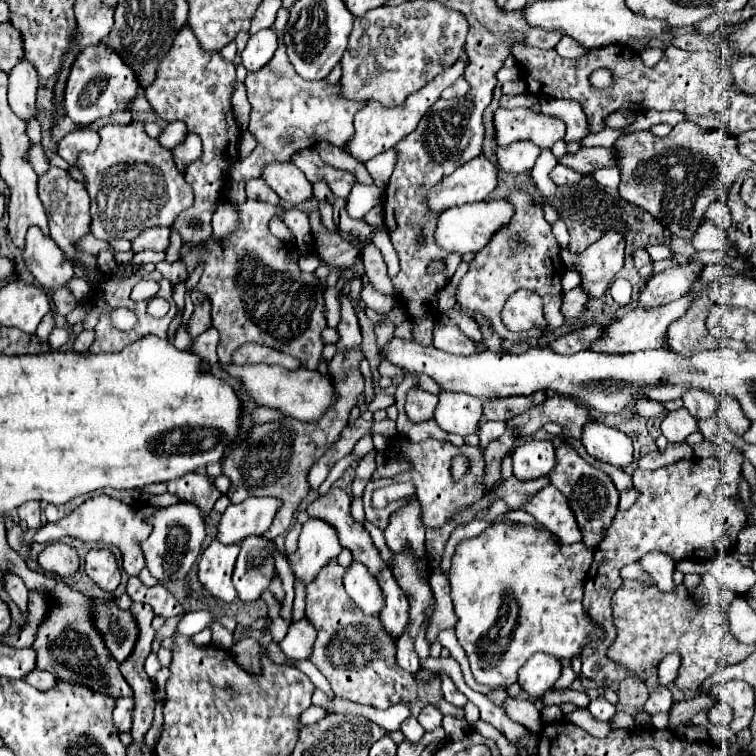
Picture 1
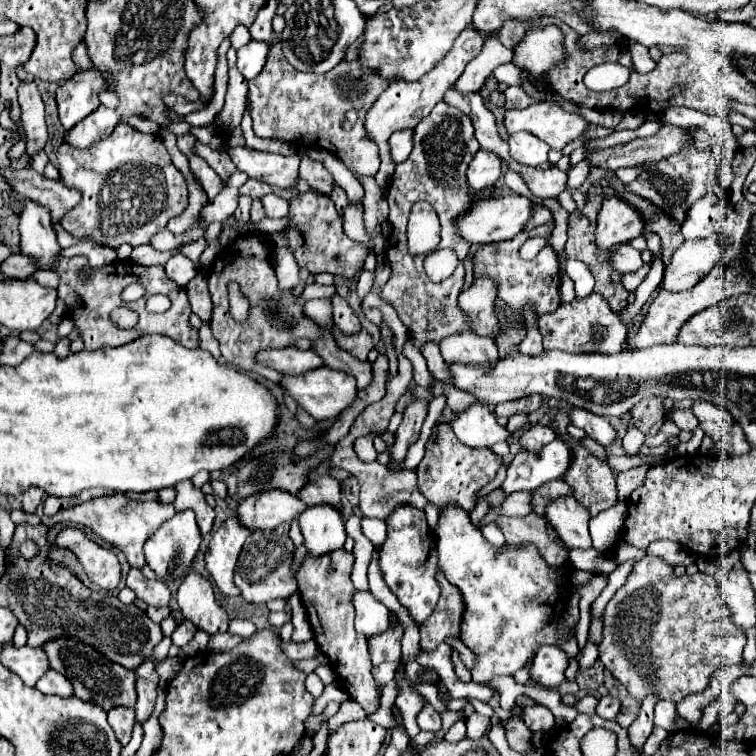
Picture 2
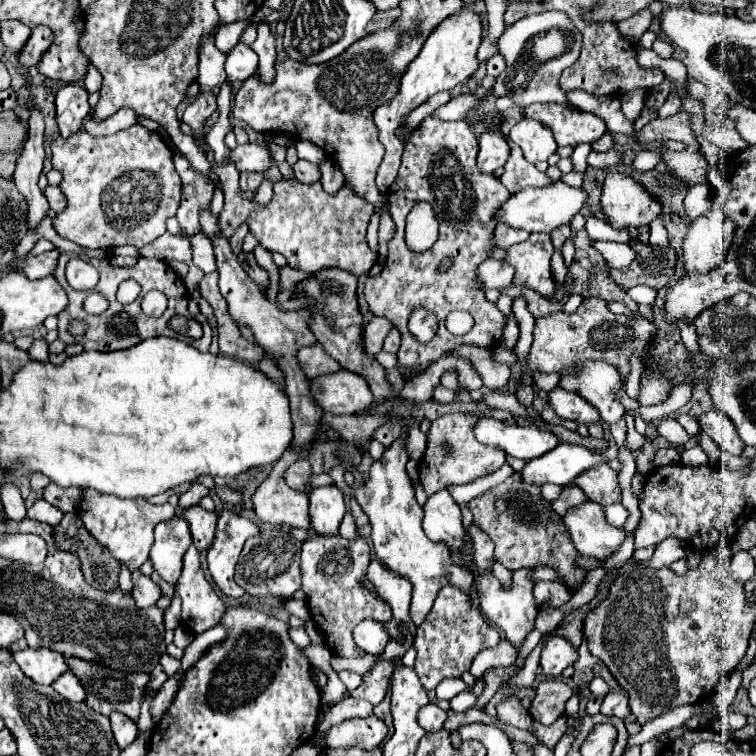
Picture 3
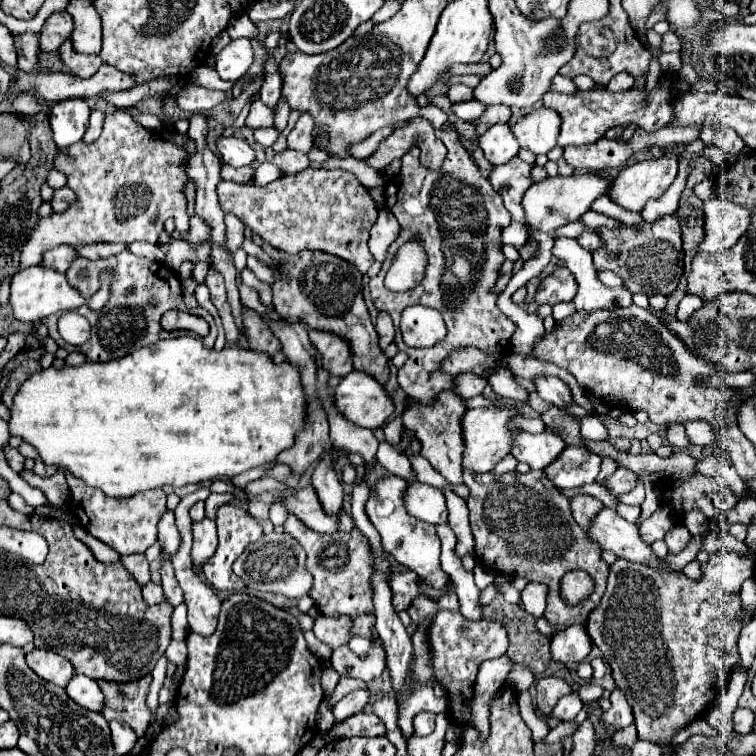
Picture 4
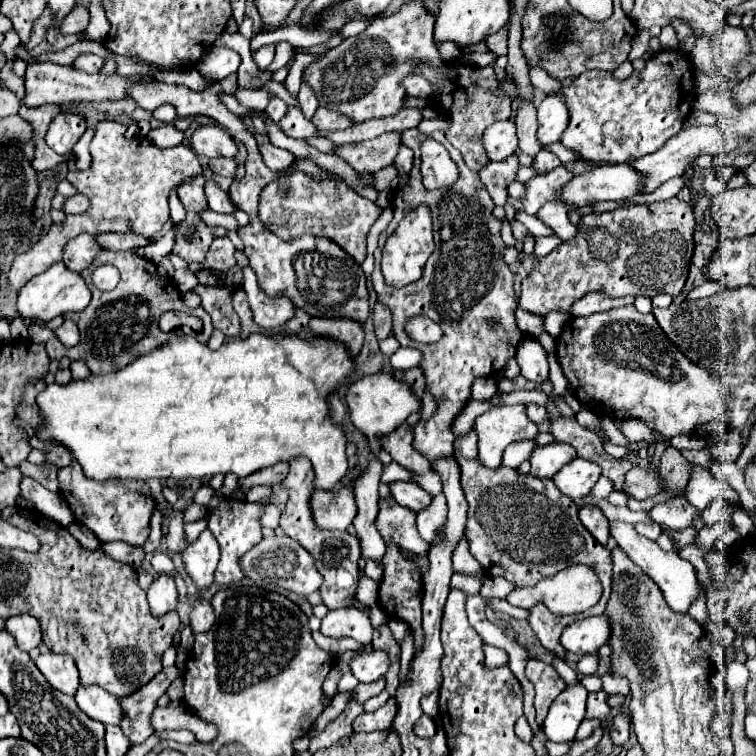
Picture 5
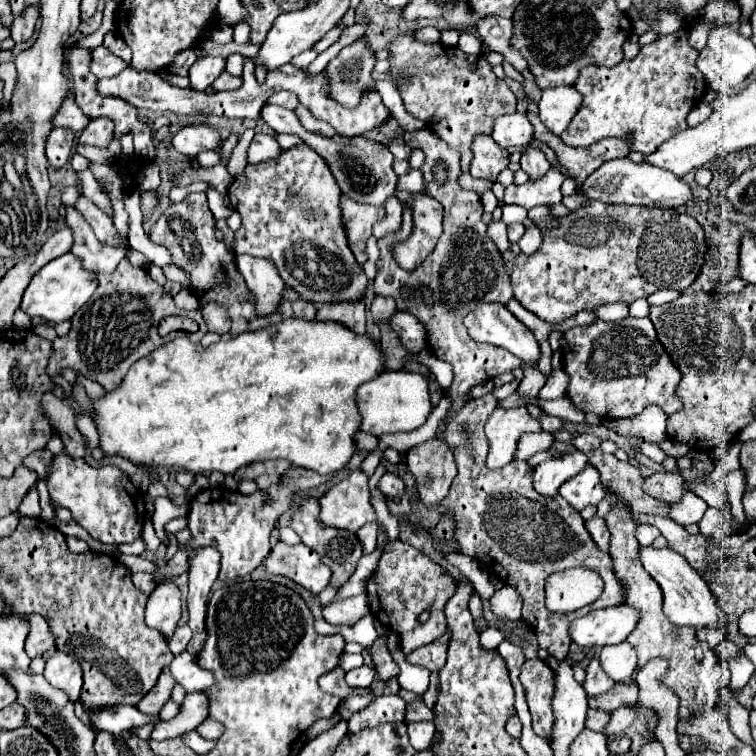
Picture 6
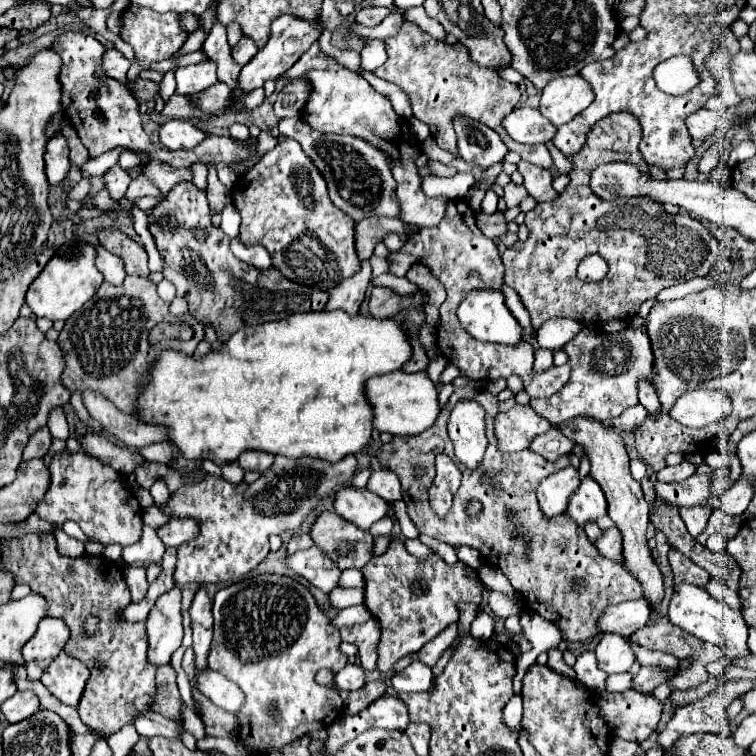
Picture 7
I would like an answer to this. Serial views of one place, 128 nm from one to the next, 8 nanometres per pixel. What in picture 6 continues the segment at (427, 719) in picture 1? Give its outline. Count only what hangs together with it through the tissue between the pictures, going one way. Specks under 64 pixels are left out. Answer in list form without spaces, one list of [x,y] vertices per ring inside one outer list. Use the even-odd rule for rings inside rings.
[[[410,722],[408,724],[408,734],[410,734],[410,744],[414,750],[422,752],[430,748],[430,742],[434,738],[434,724],[432,722]]]

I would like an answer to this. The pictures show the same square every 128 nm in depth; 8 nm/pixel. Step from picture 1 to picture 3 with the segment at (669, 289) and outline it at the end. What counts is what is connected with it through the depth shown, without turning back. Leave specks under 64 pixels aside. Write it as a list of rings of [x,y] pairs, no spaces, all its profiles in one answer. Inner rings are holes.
[[[710,210],[698,216],[684,238],[684,270],[686,272],[710,272],[724,262],[732,244],[736,224],[724,218],[722,210]]]

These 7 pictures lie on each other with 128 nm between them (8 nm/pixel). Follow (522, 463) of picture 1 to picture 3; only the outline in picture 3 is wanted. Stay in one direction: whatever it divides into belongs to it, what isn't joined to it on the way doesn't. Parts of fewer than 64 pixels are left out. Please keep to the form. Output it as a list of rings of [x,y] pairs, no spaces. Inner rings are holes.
[[[626,412],[625,419],[627,422],[626,447],[629,451],[638,450],[645,443],[645,439],[635,430],[634,415],[630,412]],[[560,442],[552,452],[546,452],[544,456],[526,462],[522,474],[522,480],[528,484],[560,484],[566,486],[574,482],[576,476],[582,472],[616,459],[618,455],[618,446],[610,445],[604,451],[604,454],[594,454],[582,446],[572,446]]]

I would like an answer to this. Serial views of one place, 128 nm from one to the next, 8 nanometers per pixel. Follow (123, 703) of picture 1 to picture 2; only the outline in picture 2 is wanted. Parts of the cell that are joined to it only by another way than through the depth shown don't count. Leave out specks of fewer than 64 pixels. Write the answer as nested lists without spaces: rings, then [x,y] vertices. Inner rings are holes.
[[[112,708],[108,712],[108,724],[116,732],[116,738],[122,746],[130,742],[132,726],[134,726],[134,710],[132,708]]]

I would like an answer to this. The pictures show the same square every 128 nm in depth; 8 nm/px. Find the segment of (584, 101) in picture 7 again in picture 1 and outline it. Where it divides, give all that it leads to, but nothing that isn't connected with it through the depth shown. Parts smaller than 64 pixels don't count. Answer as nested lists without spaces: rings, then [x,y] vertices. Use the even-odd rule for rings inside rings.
[[[518,140],[508,146],[500,146],[496,150],[498,156],[498,168],[506,172],[526,172],[534,166],[536,158],[540,156],[542,148],[528,140]]]

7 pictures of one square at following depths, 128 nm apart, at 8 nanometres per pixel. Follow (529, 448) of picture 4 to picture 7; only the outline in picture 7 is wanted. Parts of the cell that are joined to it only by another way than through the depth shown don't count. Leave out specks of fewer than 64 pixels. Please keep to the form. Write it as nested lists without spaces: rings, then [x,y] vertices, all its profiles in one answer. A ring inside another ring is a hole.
[[[572,466],[544,478],[536,488],[538,490],[536,496],[538,496],[538,502],[540,502],[544,516],[552,520],[556,516],[566,514],[570,496],[578,490],[578,486],[580,486],[578,470]]]

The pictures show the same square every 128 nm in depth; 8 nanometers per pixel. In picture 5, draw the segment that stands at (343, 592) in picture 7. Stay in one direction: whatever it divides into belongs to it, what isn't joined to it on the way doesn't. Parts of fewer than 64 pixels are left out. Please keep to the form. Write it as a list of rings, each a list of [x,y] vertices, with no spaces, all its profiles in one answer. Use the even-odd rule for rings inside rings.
[[[348,606],[348,608],[338,608],[338,610],[330,610],[324,618],[322,618],[322,634],[332,636],[332,638],[340,638],[340,636],[350,636],[362,644],[370,644],[372,642],[372,626],[370,626],[370,618],[362,608],[356,606]]]

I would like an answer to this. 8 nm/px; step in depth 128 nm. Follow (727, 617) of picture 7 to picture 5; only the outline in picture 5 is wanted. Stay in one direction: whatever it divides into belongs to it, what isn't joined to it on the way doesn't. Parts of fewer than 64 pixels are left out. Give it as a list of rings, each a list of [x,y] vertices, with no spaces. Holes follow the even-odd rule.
[[[610,522],[610,534],[616,538],[616,542],[620,544],[620,548],[634,560],[634,564],[638,564],[646,576],[650,576],[662,590],[666,602],[668,602],[668,608],[676,614],[688,614],[692,602],[696,602],[702,594],[702,588],[700,588],[700,582],[696,580],[696,572],[694,572],[694,566],[680,558],[678,552],[664,552],[656,542],[644,538],[644,536],[638,536],[634,532],[634,526],[632,524],[624,524],[624,522]]]

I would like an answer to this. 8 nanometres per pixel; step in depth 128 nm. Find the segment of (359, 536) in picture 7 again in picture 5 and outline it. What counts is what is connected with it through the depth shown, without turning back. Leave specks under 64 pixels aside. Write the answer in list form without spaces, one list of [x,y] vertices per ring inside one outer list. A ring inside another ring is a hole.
[[[292,460],[290,462],[290,472],[288,476],[280,482],[282,488],[288,490],[290,500],[286,504],[286,512],[282,514],[280,520],[280,528],[284,530],[284,534],[288,534],[290,538],[298,540],[312,556],[316,562],[316,568],[322,572],[324,576],[324,584],[320,586],[320,594],[322,594],[322,602],[328,608],[344,608],[344,606],[360,606],[364,610],[368,610],[366,606],[362,606],[356,598],[356,586],[358,586],[358,560],[360,560],[360,540],[348,532],[342,532],[342,540],[328,540],[328,532],[320,530],[312,518],[312,510],[310,510],[310,496],[314,492],[314,472],[312,466],[308,464],[308,460]]]

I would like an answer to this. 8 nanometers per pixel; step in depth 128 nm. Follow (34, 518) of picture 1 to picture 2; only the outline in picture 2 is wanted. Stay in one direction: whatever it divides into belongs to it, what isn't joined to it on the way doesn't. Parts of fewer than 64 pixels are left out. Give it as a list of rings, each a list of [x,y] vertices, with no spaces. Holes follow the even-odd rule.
[[[30,486],[24,492],[24,498],[22,498],[22,510],[24,512],[34,512],[36,506],[42,502],[42,498],[44,498],[44,490],[36,488],[36,486]]]

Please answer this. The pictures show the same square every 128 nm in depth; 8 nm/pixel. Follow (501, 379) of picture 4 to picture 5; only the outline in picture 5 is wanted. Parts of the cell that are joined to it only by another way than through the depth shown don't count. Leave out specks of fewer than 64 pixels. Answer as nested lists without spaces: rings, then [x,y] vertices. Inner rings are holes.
[[[528,404],[526,406],[526,412],[528,412],[528,418],[534,422],[534,424],[542,424],[546,420],[550,420],[550,414],[546,410],[546,406],[538,406],[538,404]]]

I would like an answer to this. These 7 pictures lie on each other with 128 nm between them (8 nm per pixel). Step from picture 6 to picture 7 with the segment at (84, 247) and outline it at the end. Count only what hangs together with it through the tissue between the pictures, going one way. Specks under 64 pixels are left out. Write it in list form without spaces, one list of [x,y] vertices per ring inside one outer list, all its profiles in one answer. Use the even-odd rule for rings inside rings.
[[[98,248],[98,258],[96,258],[96,268],[104,274],[104,280],[108,284],[120,286],[124,282],[124,262],[114,256],[112,252]]]

